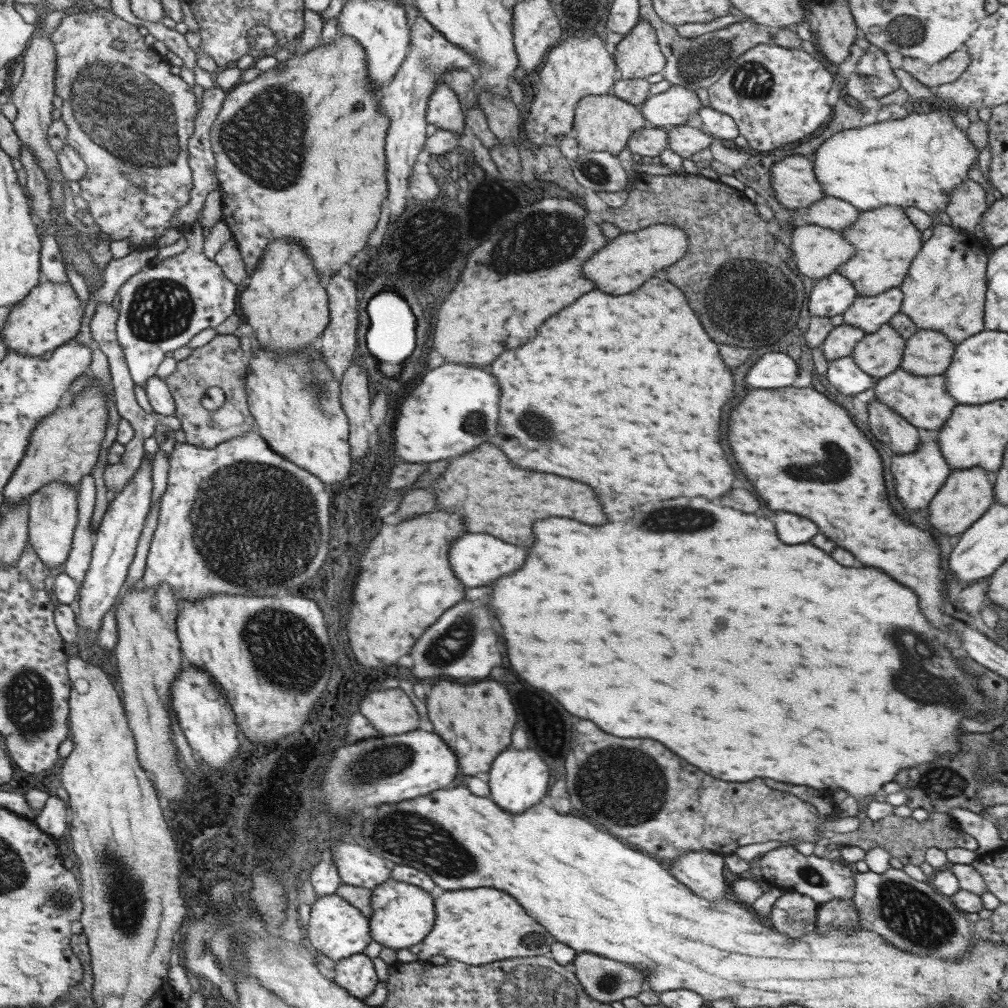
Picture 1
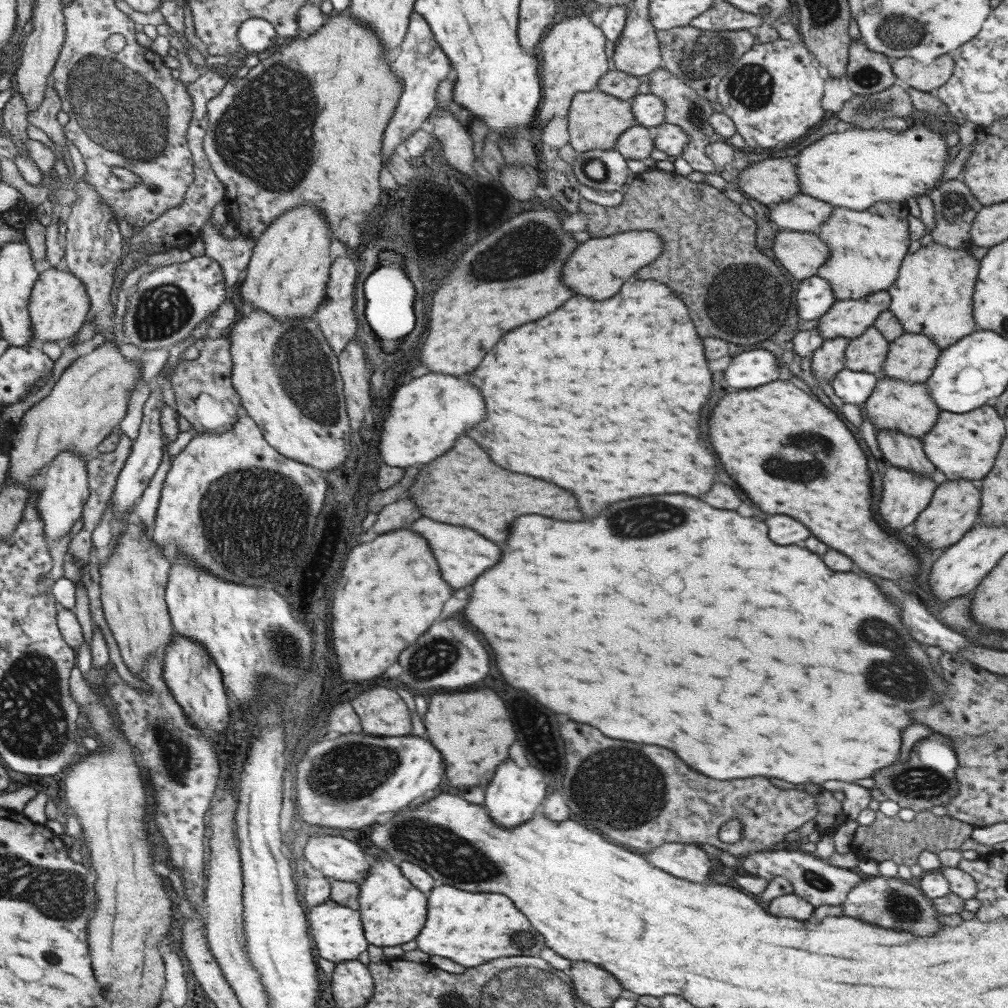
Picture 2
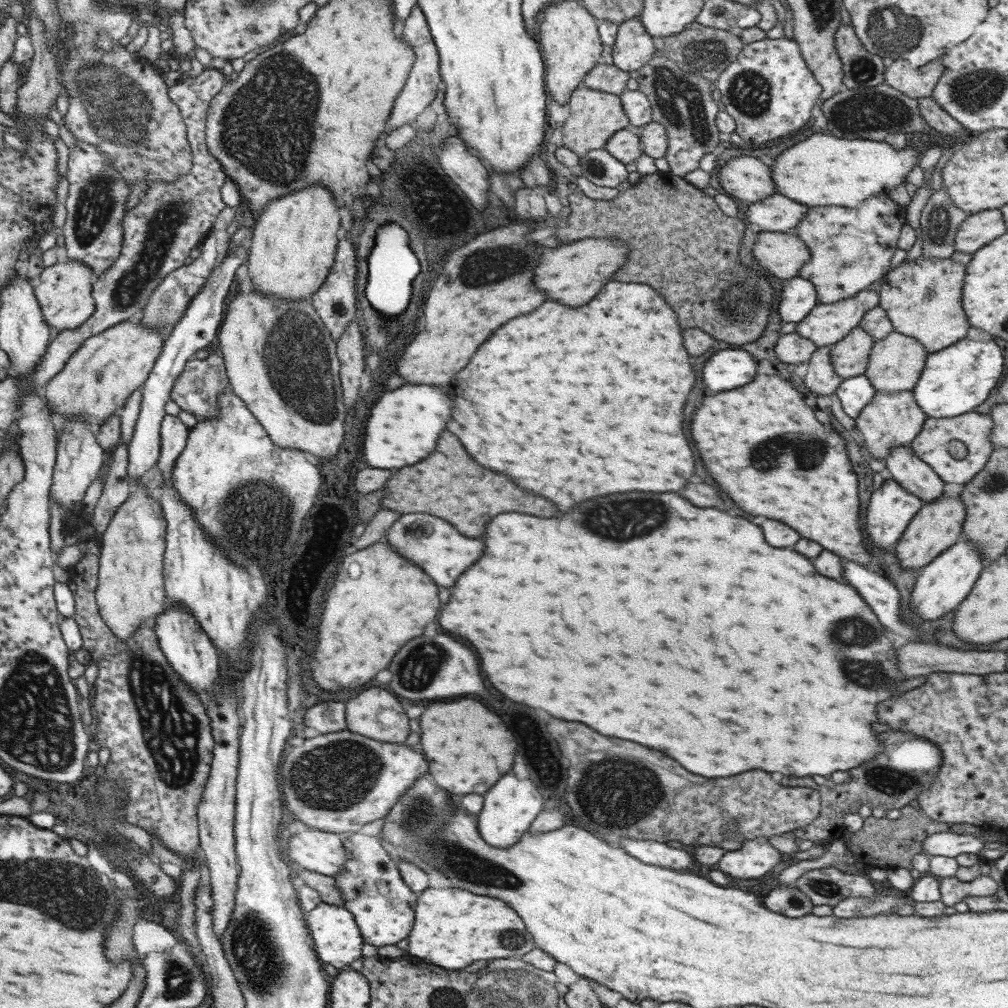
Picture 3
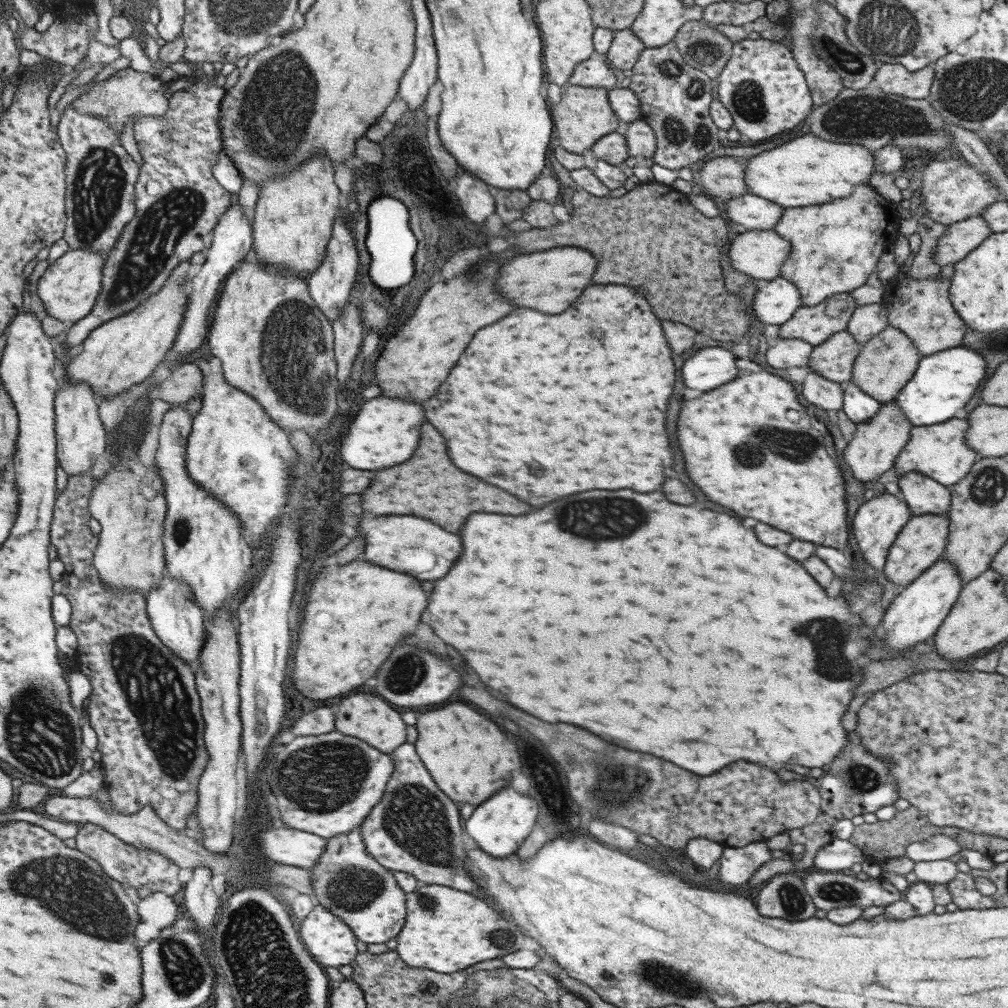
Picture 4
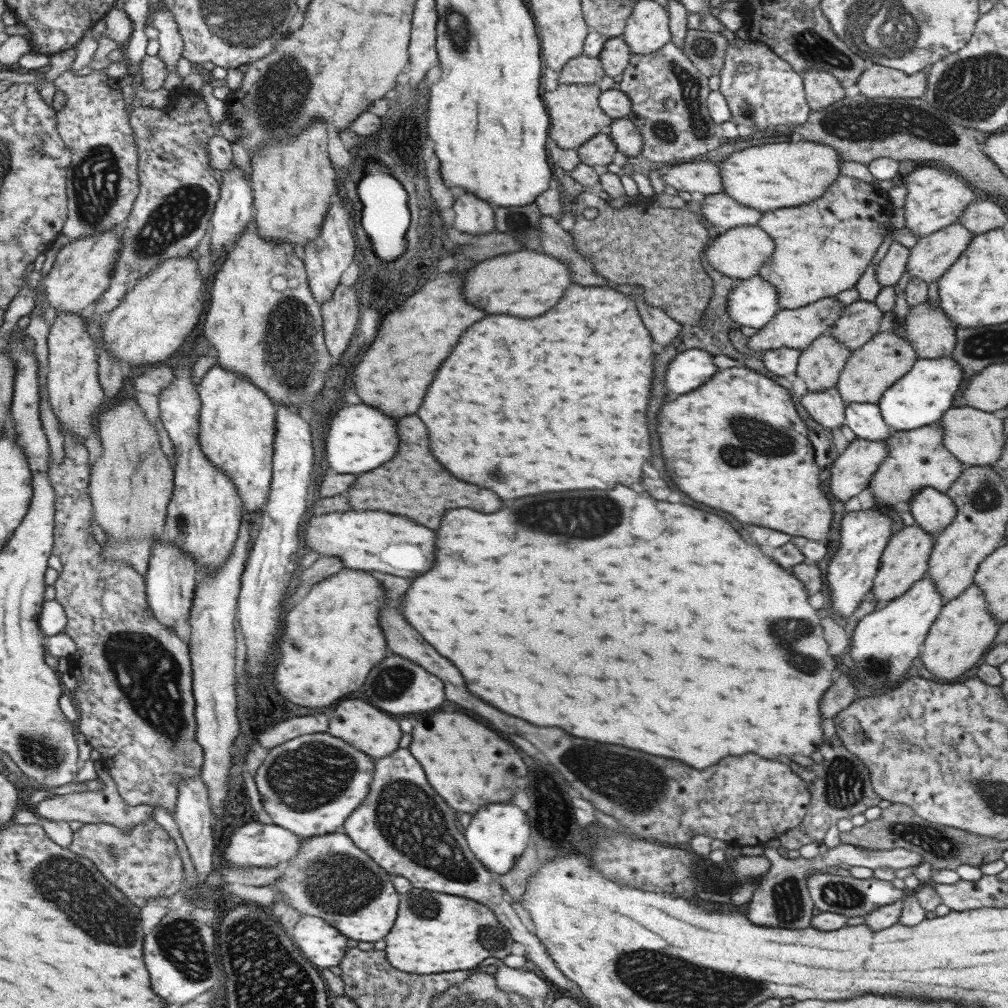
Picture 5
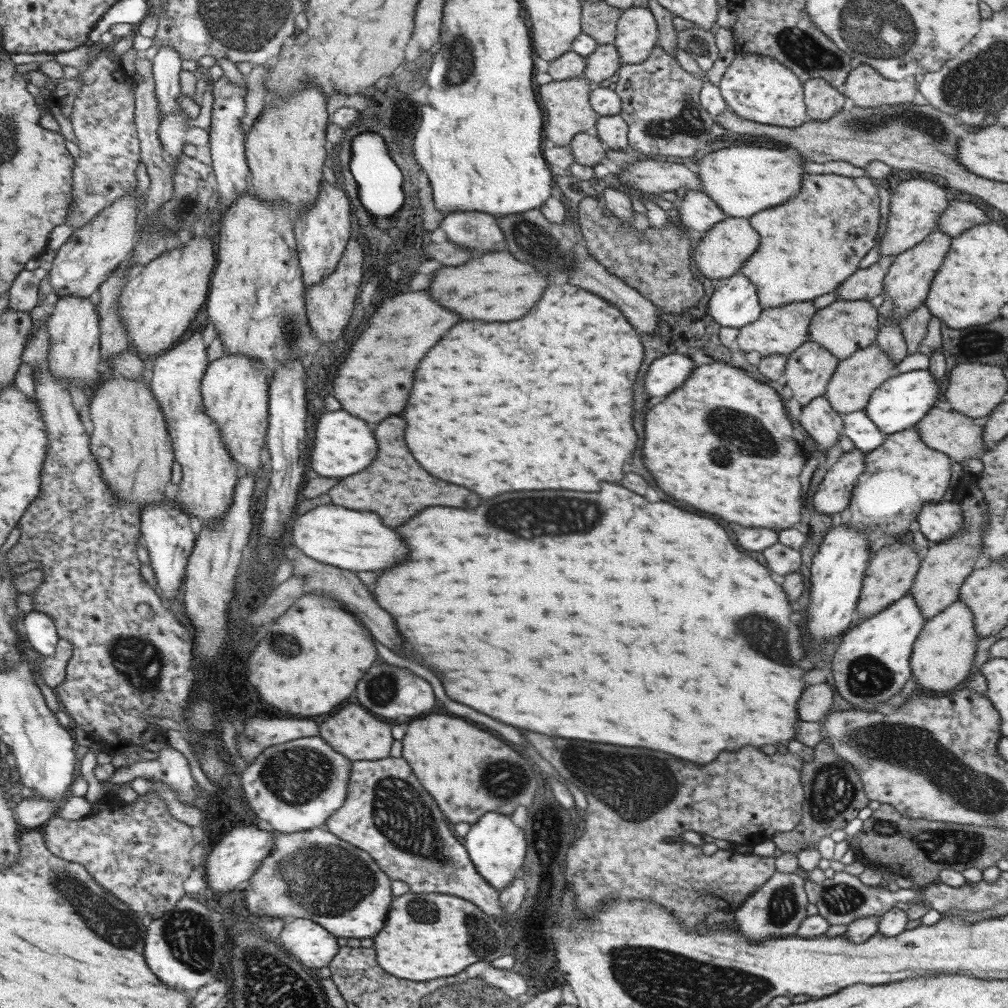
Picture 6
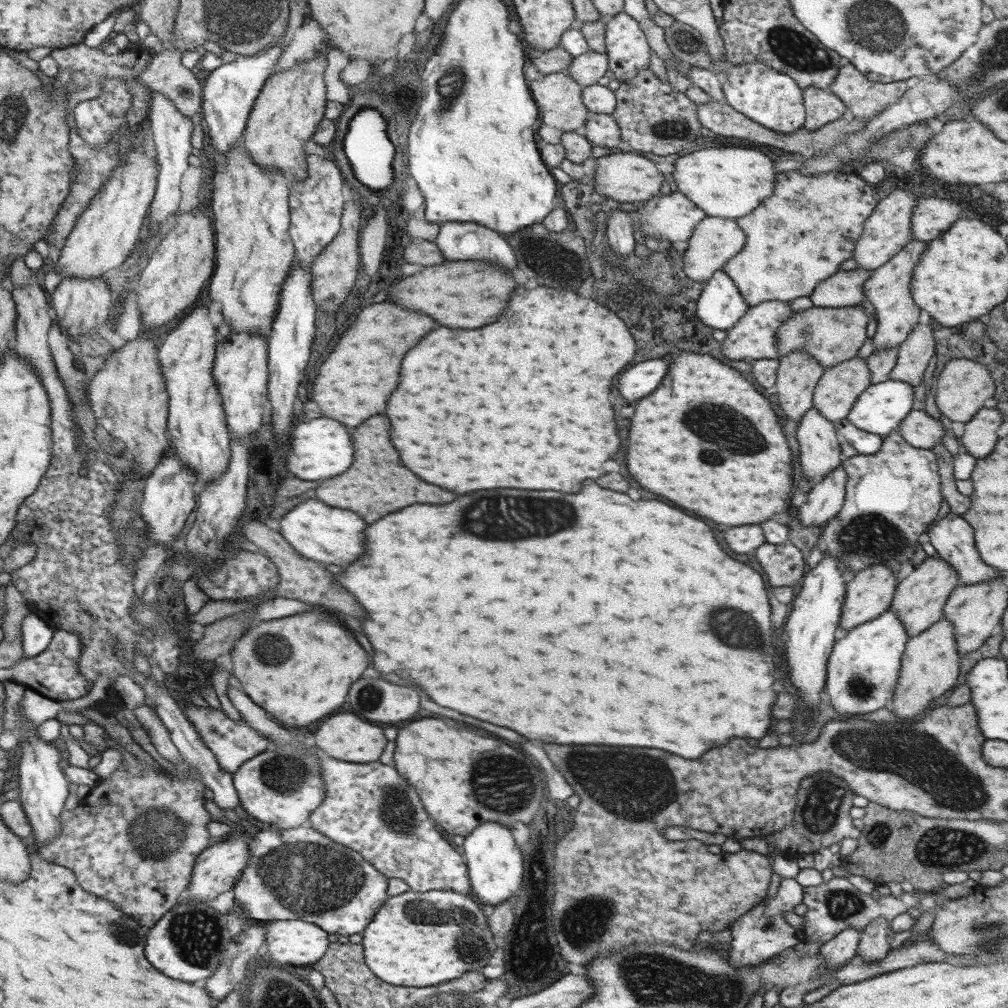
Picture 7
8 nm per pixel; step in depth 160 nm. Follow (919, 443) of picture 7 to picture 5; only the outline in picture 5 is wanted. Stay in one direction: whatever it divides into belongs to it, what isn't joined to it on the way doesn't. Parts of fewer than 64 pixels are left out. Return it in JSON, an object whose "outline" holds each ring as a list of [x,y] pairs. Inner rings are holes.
{"outline":[[[968,406],[948,408],[936,424],[942,428],[943,446],[965,466],[993,464],[1000,457],[1007,437],[1001,418]]]}

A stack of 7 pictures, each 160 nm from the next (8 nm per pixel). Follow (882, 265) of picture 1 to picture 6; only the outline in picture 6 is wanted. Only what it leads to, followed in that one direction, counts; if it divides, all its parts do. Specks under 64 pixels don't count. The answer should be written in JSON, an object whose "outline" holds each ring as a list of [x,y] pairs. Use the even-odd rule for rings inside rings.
{"outline":[[[804,174],[795,197],[747,218],[759,235],[759,244],[737,273],[753,284],[761,308],[811,301],[834,292],[873,248],[878,208],[878,188],[869,177]]]}

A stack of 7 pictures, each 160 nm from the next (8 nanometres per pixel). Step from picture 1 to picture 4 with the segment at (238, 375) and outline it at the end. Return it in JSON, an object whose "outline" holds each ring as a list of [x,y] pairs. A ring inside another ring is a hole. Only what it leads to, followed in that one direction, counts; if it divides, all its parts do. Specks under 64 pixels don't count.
{"outline":[[[194,363],[175,366],[169,377],[155,388],[152,397],[157,397],[169,404],[183,406],[190,398],[202,397],[202,372]]]}

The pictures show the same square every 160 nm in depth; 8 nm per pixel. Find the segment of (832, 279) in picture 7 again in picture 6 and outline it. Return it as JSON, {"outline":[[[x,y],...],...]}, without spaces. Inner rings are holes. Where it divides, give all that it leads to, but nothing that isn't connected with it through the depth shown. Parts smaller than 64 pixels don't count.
{"outline":[[[883,256],[865,269],[858,268],[834,290],[839,300],[866,300],[884,294],[883,277],[895,256]]]}

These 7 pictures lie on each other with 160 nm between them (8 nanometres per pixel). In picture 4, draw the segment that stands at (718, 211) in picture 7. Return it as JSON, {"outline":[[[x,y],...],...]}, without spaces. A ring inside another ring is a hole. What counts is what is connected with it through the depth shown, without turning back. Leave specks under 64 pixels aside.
{"outline":[[[811,134],[799,136],[773,150],[746,158],[744,172],[747,194],[759,196],[785,208],[825,204],[851,195],[853,187],[864,185],[874,169],[873,155],[857,144],[833,144]]]}

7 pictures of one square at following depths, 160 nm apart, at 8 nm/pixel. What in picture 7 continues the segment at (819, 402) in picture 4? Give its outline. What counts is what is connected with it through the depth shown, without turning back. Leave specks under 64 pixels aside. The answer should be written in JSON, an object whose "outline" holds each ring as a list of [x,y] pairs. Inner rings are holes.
{"outline":[[[811,407],[796,425],[799,466],[809,480],[815,476],[825,476],[833,467],[841,464],[840,444],[835,439],[831,421],[823,418],[816,408]]]}

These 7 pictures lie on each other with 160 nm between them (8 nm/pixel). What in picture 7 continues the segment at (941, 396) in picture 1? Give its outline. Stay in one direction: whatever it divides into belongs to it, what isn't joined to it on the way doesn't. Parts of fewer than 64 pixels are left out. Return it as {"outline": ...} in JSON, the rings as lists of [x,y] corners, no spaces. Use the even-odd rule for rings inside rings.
{"outline":[[[841,464],[833,467],[807,493],[807,500],[797,506],[801,526],[822,526],[832,519],[844,501],[846,472]]]}

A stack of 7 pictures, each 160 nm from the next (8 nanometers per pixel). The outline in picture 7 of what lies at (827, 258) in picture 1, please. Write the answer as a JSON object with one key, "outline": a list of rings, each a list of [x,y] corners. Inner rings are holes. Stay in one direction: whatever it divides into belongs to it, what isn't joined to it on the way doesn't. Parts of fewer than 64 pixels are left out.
{"outline":[[[706,216],[695,225],[688,239],[689,244],[685,248],[682,260],[683,272],[695,282],[705,282],[715,271],[721,271],[722,266],[743,248],[745,236],[736,219]]]}

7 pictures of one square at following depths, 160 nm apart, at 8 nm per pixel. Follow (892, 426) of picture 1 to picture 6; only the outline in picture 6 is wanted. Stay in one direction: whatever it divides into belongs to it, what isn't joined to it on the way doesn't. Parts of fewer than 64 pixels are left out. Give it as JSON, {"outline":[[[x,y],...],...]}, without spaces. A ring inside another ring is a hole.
{"outline":[[[953,500],[925,503],[915,519],[921,534],[934,543],[960,533],[964,527],[960,506]]]}

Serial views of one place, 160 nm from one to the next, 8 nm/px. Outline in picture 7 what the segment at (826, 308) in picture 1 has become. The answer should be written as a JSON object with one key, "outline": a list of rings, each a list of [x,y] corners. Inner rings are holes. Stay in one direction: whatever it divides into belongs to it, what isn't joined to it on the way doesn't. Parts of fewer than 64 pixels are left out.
{"outline":[[[715,271],[710,279],[703,282],[705,285],[701,289],[697,304],[695,307],[698,319],[705,324],[717,330],[729,330],[748,309],[746,302],[740,295],[737,286],[723,271]]]}

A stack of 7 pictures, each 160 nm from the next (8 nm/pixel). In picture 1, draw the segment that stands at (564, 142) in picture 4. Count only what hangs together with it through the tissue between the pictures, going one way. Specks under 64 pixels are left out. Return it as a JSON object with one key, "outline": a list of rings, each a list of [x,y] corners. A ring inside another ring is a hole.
{"outline":[[[613,94],[584,96],[576,102],[572,125],[573,139],[587,152],[609,152],[617,157],[625,149],[629,135],[647,125],[638,107]]]}

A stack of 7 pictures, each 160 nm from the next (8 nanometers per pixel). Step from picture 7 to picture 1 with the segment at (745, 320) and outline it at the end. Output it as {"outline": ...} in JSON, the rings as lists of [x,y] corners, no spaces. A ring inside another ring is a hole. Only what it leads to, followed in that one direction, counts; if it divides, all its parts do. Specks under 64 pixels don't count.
{"outline":[[[899,287],[875,296],[857,296],[842,312],[843,323],[860,328],[864,333],[875,332],[900,311],[902,298]]]}

